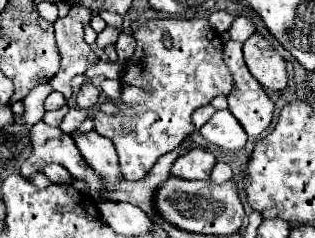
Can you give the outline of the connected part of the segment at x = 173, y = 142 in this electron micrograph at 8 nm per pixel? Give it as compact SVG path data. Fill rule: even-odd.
M154 18L144 24L140 24L134 30L136 50L142 50L140 58L140 72L136 66L136 60L132 58L126 64L126 72L122 76L122 90L120 96L110 100L118 112L116 114L104 114L102 110L96 110L92 116L94 130L102 136L110 136L110 140L116 146L118 158L120 158L120 172L124 180L138 182L144 180L152 166L158 162L160 156L166 152L178 148L192 132L196 132L192 124L192 114L200 108L210 104L216 96L228 96L230 90L234 90L234 78L224 62L224 44L218 32L210 26L208 18ZM168 32L172 38L172 46L166 48L162 44L162 34Z

